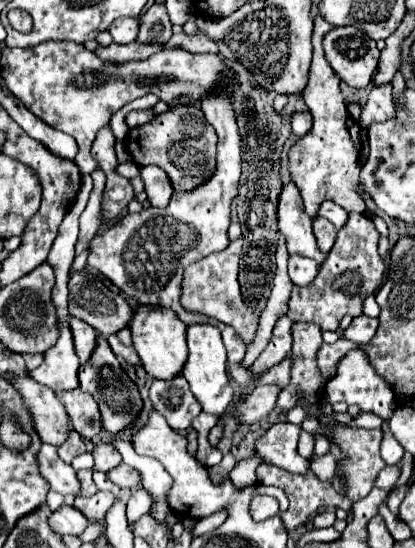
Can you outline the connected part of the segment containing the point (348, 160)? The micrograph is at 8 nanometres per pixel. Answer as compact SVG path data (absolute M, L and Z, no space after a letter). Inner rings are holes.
M315 16L315 30L313 30L313 60L311 60L311 70L309 70L309 82L303 92L303 100L309 106L313 114L313 126L307 136L299 138L287 152L289 160L289 176L291 182L299 188L305 212L307 216L315 218L317 206L323 200L333 200L347 212L365 212L367 206L363 198L357 194L357 182L359 182L359 152L361 152L361 140L359 132L361 126L349 116L347 104L341 96L339 90L339 76L329 68L331 64L323 56L323 36L335 28L333 24L327 24L321 16Z

